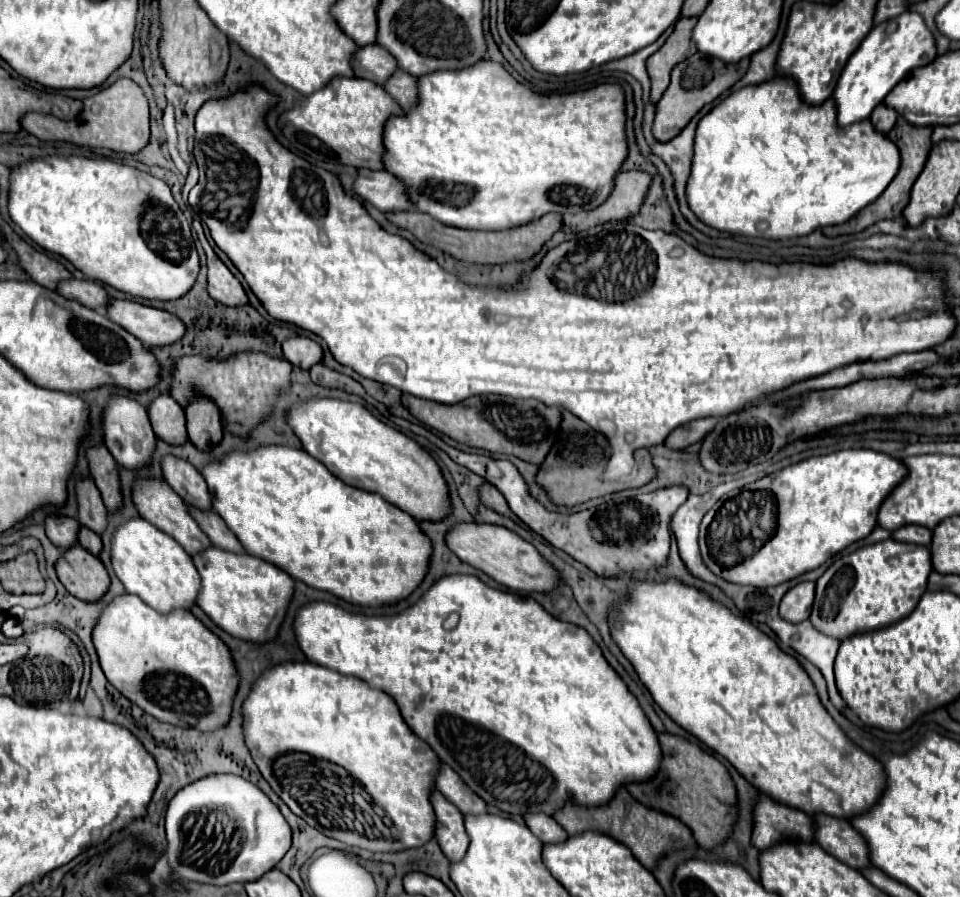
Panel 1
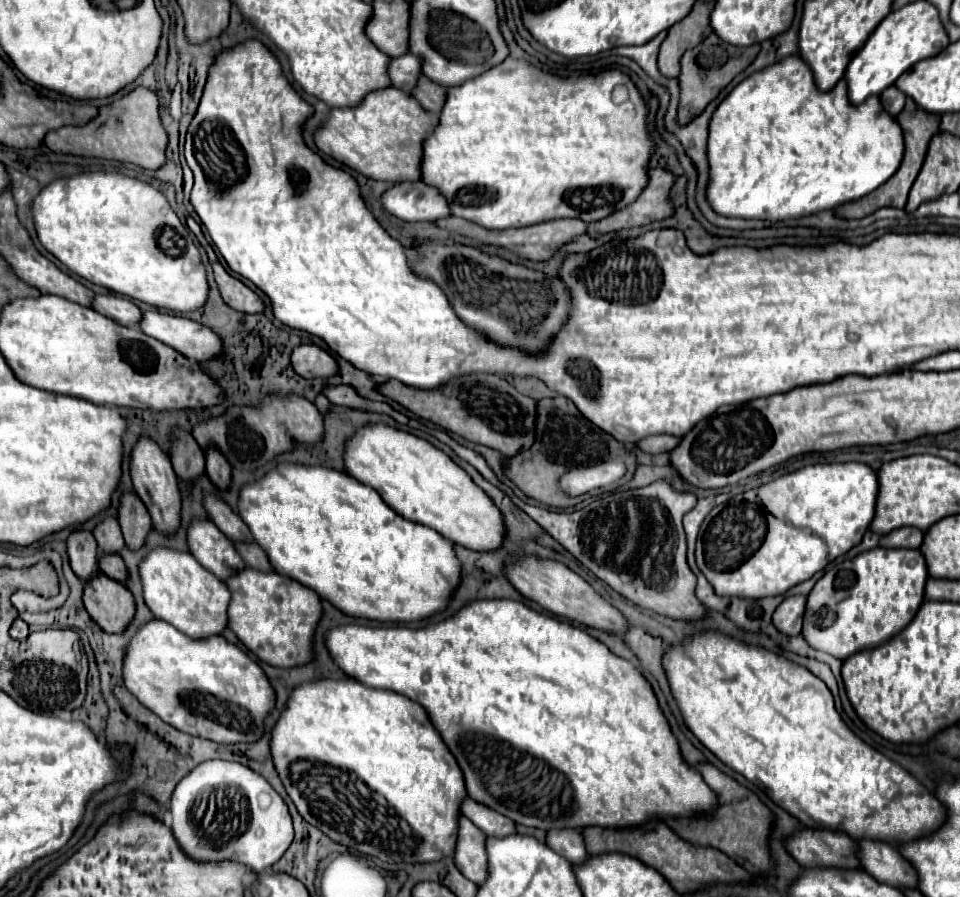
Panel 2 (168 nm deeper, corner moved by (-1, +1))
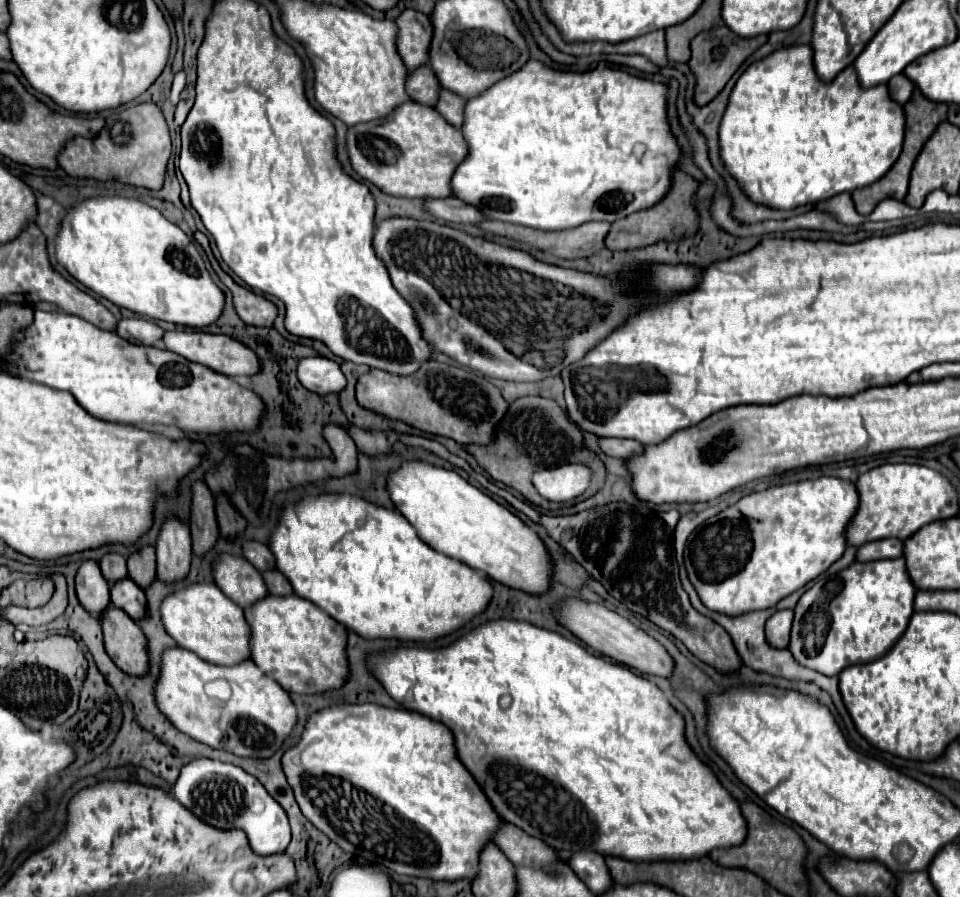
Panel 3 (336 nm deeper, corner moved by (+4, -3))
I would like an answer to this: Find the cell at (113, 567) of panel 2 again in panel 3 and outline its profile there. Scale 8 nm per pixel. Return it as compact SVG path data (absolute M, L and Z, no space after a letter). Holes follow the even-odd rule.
M131 578L117 580L111 586L111 602L117 608L127 610L133 620L145 618L145 592Z

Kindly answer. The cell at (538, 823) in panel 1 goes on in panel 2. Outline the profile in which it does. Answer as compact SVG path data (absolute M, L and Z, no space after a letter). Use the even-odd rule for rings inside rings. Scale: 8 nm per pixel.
M570 828L566 830L552 830L548 832L548 842L546 842L556 854L564 856L572 864L584 864L588 860L588 852L582 840L580 832L574 832Z

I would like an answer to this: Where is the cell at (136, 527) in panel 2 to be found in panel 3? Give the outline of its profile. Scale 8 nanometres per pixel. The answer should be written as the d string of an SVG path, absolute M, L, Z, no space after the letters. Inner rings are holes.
M145 544L139 552L129 554L127 572L135 584L147 588L155 578L155 548L151 544Z

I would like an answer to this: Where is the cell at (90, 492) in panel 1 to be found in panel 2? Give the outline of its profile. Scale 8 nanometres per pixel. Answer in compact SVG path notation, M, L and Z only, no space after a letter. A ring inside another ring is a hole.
M106 518L104 522L100 522L94 530L94 538L98 542L98 550L100 552L118 552L124 548L124 538L120 532L120 526L114 518Z

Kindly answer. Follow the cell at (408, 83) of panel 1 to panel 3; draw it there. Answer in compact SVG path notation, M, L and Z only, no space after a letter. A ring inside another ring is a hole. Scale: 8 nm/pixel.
M439 90L439 98L435 104L435 110L455 128L461 126L461 108L465 106L465 100L449 90Z

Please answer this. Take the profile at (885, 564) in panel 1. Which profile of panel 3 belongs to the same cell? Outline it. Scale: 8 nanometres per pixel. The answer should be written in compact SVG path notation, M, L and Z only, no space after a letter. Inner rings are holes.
M873 560L853 562L849 568L819 578L797 602L795 622L791 630L789 650L801 666L823 672L827 676L839 674L853 664L865 664L883 656L905 632L913 614L915 586L907 574L905 560ZM813 632L823 632L823 646L815 654L807 648L813 646Z

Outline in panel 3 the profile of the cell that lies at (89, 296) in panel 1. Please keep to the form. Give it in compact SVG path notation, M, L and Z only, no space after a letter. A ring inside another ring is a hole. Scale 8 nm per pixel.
M123 318L117 322L115 332L125 340L133 340L133 344L159 344L163 330L145 318Z

